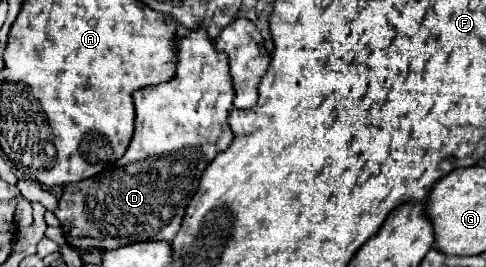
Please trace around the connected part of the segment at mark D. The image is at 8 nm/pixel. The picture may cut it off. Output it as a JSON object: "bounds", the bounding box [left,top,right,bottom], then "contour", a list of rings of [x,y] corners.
{"bounds":[54,29,234,251],"contour":[[[204,29],[190,31],[186,37],[176,39],[176,45],[176,77],[168,83],[144,87],[134,93],[134,135],[126,153],[112,165],[112,169],[122,169],[122,175],[102,175],[98,179],[94,175],[86,181],[70,183],[64,187],[64,193],[58,199],[58,209],[54,211],[54,215],[62,225],[66,243],[76,251],[92,251],[98,243],[100,249],[118,249],[138,241],[172,241],[172,237],[180,229],[184,209],[192,199],[192,193],[196,193],[198,189],[204,167],[208,167],[208,163],[232,143],[232,131],[228,129],[228,111],[232,109],[234,87],[226,53],[216,53]]]}

